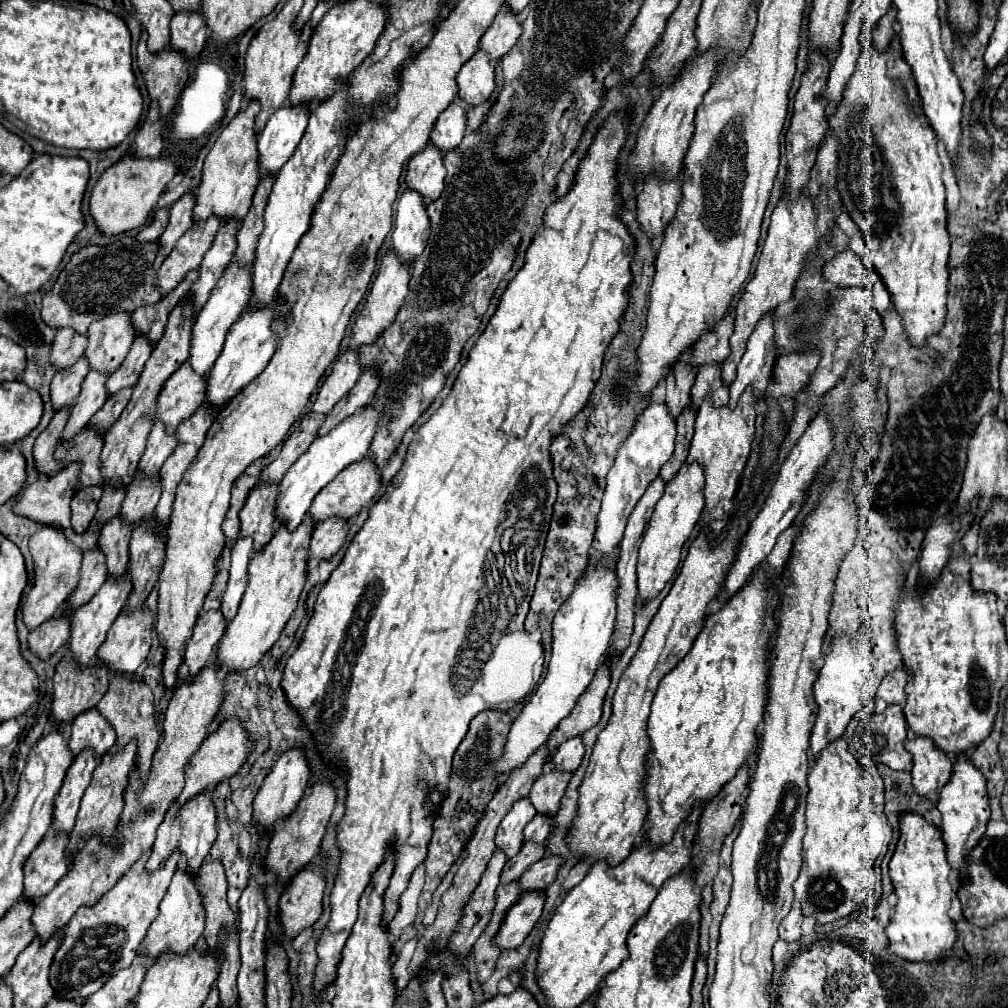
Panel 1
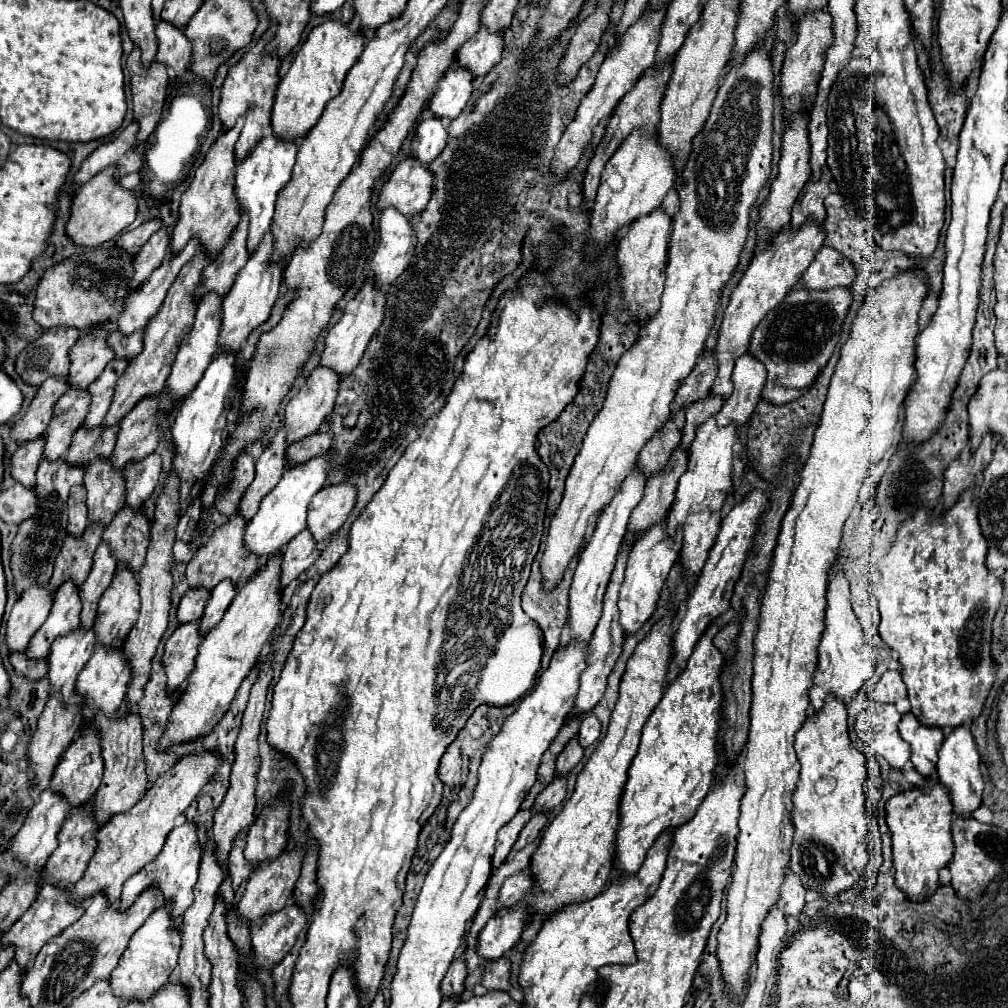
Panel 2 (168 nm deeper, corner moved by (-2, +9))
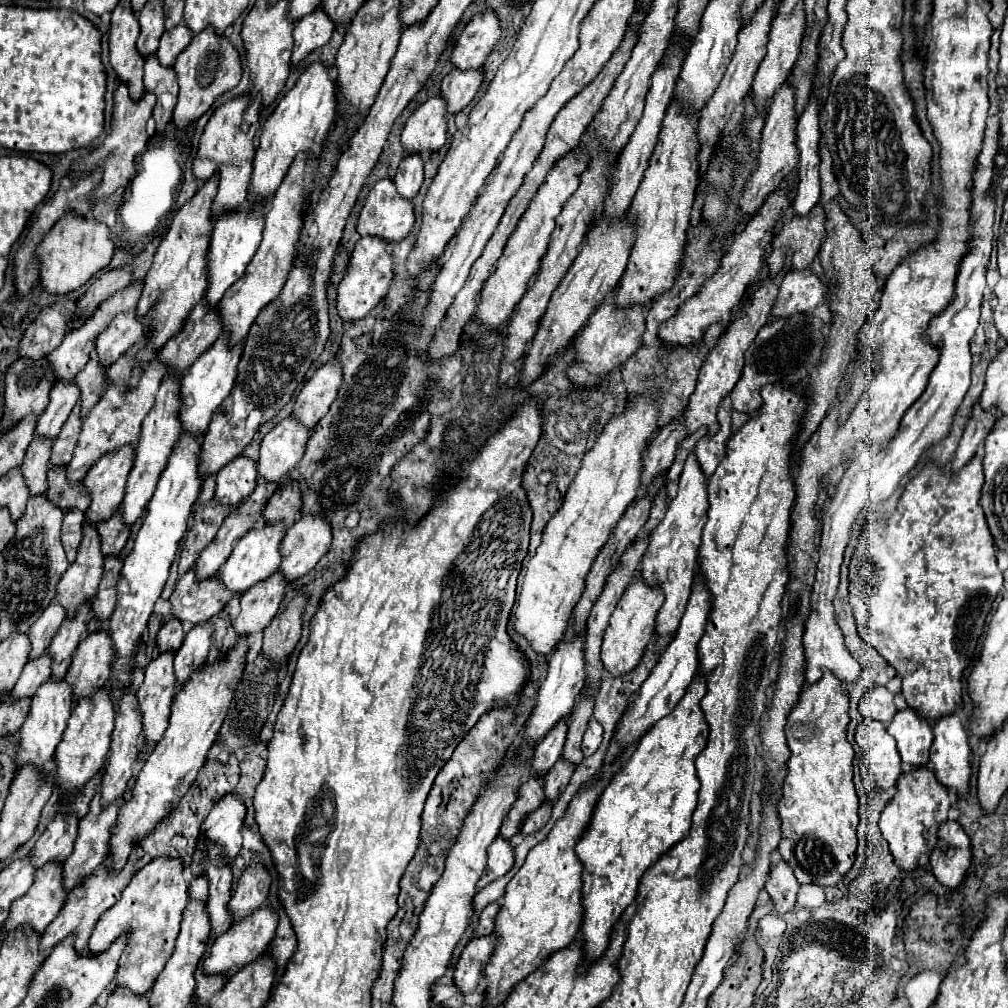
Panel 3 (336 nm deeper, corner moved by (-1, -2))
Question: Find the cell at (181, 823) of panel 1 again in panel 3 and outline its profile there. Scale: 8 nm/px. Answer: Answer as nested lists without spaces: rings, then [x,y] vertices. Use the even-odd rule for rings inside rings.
[[[154,858],[150,864],[140,868],[132,882],[122,890],[122,898],[106,910],[106,914],[98,920],[94,934],[90,936],[88,950],[92,954],[104,952],[124,930],[130,930],[128,946],[120,958],[120,968],[110,984],[110,990],[118,986],[128,986],[132,992],[142,994],[148,992],[162,972],[164,964],[174,952],[174,944],[180,932],[182,912],[188,902],[188,884],[182,876],[184,862],[180,858]]]

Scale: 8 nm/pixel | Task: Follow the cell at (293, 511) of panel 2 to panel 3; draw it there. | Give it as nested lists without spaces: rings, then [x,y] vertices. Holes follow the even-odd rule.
[[[274,522],[274,524],[264,524],[262,528],[254,528],[240,538],[226,560],[226,564],[220,568],[222,582],[226,588],[234,592],[246,592],[250,586],[254,586],[260,580],[266,580],[274,572],[278,572],[278,564],[282,564],[282,552],[280,552],[280,542],[286,536],[286,524],[284,522]]]

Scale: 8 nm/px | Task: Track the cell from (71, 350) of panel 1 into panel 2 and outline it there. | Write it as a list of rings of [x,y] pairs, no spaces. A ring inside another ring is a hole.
[[[55,329],[51,333],[43,333],[15,359],[17,375],[35,387],[39,387],[47,377],[65,377],[69,351],[77,339],[77,329]]]

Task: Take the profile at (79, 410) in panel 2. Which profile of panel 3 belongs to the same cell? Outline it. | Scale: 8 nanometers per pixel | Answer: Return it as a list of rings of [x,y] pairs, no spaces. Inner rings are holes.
[[[36,436],[28,446],[28,452],[26,452],[26,458],[22,464],[22,474],[26,476],[30,494],[46,492],[46,476],[50,470],[52,444],[54,444],[54,440],[50,440],[50,436],[46,436],[46,438]]]

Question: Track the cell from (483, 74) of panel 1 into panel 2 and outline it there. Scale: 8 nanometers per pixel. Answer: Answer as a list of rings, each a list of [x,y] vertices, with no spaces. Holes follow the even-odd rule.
[[[461,67],[449,69],[439,81],[435,93],[431,95],[427,109],[433,113],[433,117],[455,119],[467,105],[473,89],[475,89],[475,77],[471,77],[467,69]]]

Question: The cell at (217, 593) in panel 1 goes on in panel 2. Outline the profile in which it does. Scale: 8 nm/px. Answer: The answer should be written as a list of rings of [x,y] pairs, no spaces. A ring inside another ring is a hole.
[[[189,589],[179,607],[177,607],[177,619],[179,623],[191,623],[191,621],[197,621],[201,615],[203,615],[203,605],[207,603],[207,597],[211,593],[195,593],[195,589]]]

